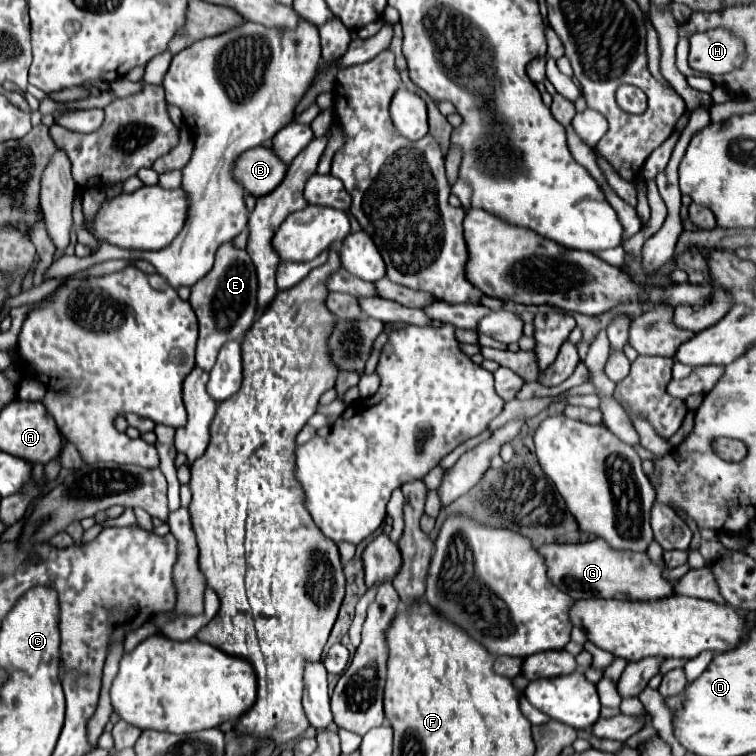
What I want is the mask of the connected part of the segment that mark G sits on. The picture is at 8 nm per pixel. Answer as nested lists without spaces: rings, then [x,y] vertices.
[[[594,539],[588,543],[578,543],[578,545],[542,545],[540,555],[546,559],[548,567],[548,577],[554,581],[554,585],[568,593],[572,599],[620,599],[620,601],[656,601],[656,599],[666,599],[674,595],[674,585],[666,575],[666,569],[662,565],[656,565],[648,553],[630,553],[630,551],[618,551],[610,549],[606,541]]]

